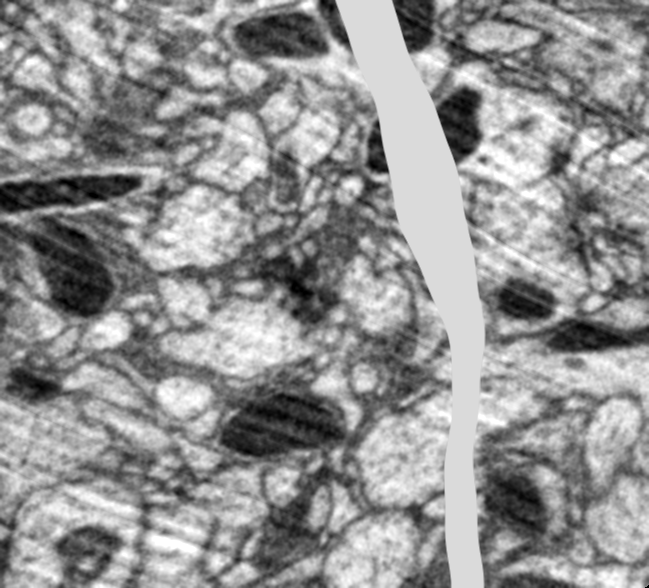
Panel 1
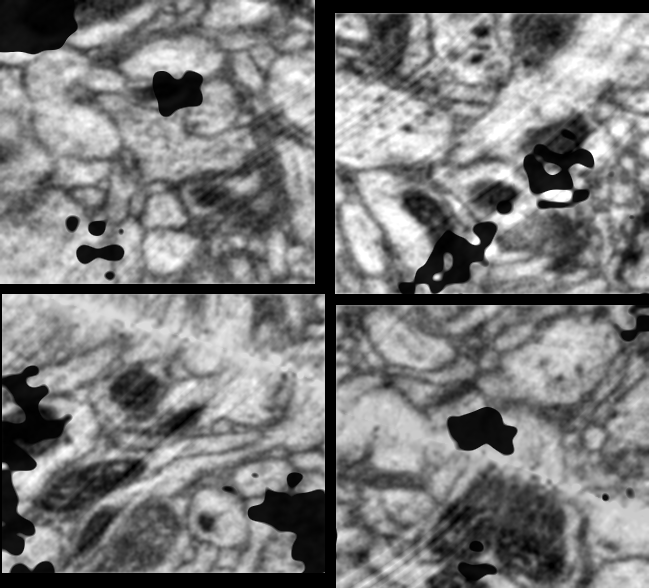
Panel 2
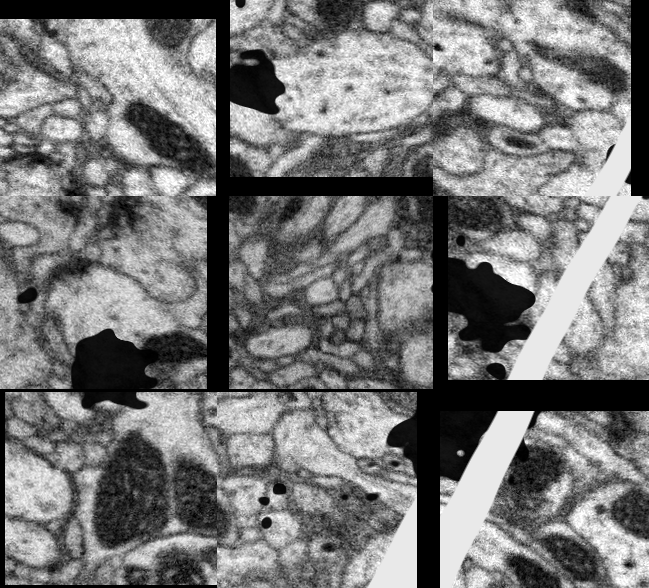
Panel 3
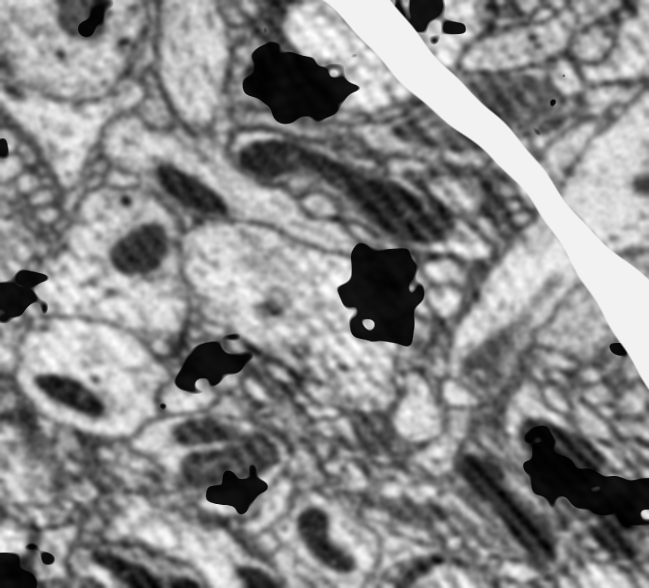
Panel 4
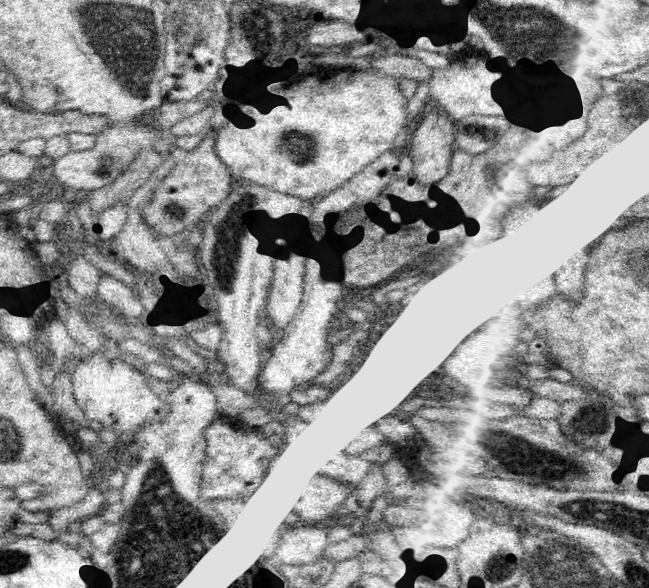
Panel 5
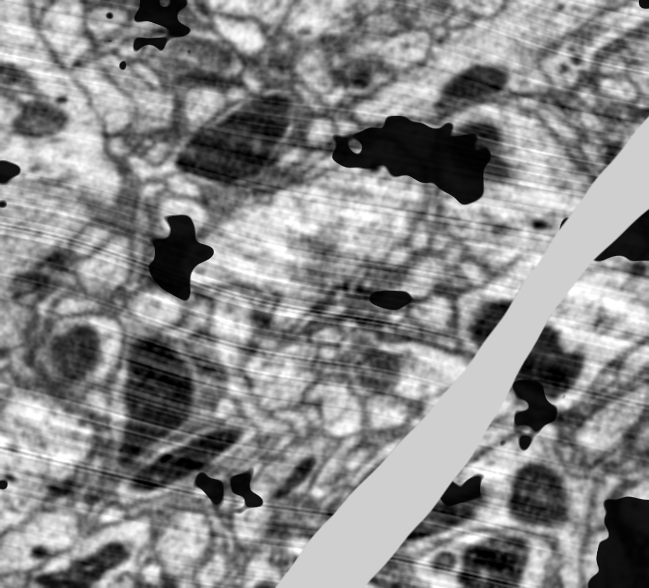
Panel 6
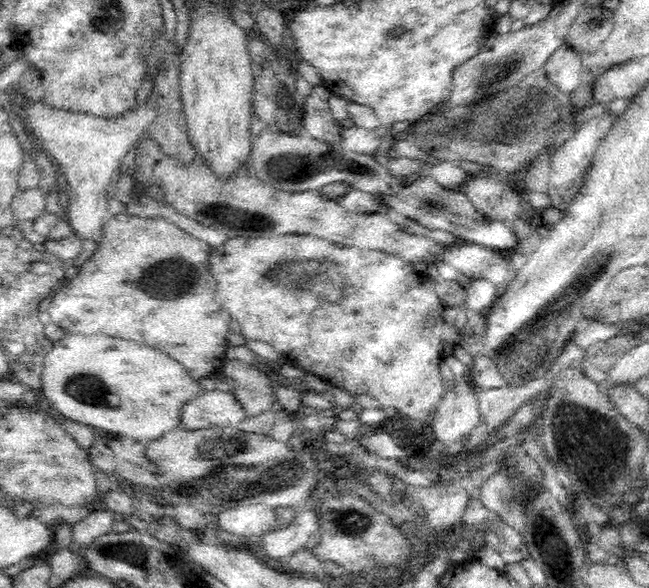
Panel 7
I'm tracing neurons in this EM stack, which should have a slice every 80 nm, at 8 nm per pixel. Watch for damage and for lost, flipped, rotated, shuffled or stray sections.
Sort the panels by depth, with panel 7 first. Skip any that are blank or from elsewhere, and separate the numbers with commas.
7, 4, 6, 1, 3, 2, 5

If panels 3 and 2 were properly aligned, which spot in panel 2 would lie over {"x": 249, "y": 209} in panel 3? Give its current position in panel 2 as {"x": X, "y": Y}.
{"x": 478, "y": 210}

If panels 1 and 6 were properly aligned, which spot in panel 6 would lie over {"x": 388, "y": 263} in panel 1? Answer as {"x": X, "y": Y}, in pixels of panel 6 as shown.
{"x": 413, "y": 214}

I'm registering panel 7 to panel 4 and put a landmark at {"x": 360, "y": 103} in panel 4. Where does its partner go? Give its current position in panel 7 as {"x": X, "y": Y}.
{"x": 389, "y": 110}

